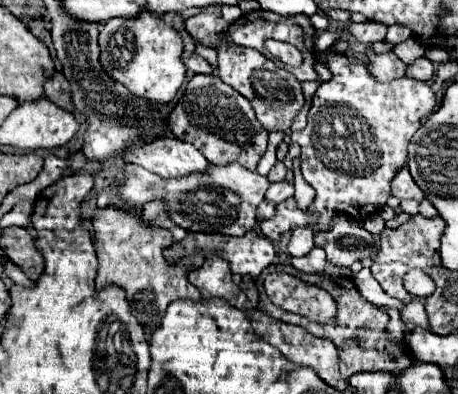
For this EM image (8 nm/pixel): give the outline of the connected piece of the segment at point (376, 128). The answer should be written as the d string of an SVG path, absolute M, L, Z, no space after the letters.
M324 51L322 57L326 57L332 79L318 87L308 113L308 125L302 131L290 135L292 141L302 147L302 177L314 187L316 195L306 211L298 208L294 197L276 205L276 213L258 225L260 233L272 241L278 241L282 235L296 227L310 227L314 233L328 231L332 227L332 217L336 215L348 215L356 221L362 221L368 215L378 213L390 197L392 177L406 165L406 147L412 135L420 129L422 117L426 119L426 115L430 115L436 107L436 97L430 85L424 81L400 77L390 83L376 83L360 61L348 59L346 55L334 55L330 51Z

